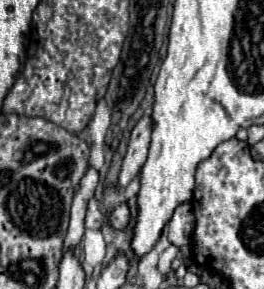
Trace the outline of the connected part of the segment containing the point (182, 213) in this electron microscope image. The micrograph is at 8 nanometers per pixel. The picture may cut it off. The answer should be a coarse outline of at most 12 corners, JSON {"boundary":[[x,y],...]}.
{"boundary":[[181,203],[167,223],[167,237],[181,247],[191,241],[195,217]]}

